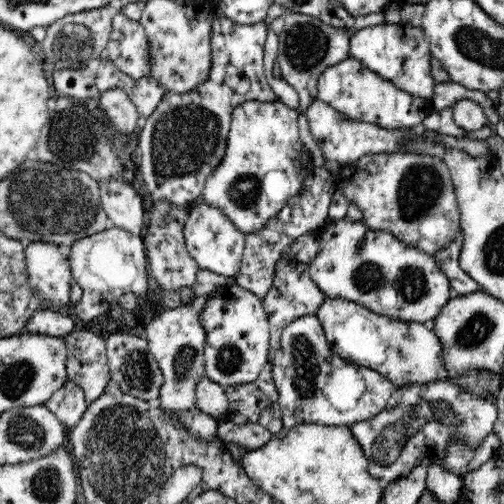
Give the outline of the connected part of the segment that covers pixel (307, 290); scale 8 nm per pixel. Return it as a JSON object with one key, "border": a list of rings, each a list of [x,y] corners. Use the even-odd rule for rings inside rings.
{"border":[[[278,261],[270,290],[263,296],[263,309],[266,311],[270,323],[270,346],[268,348],[267,363],[272,364],[279,350],[281,334],[284,328],[301,316],[316,314],[318,306],[324,302],[325,296],[308,274],[308,265]]]}

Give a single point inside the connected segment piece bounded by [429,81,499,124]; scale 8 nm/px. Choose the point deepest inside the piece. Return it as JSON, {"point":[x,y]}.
{"point":[444,94]}

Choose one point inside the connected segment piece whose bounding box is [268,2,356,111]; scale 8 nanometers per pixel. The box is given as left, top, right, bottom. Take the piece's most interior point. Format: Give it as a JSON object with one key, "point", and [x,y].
{"point":[307,46]}

